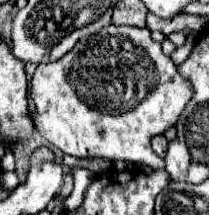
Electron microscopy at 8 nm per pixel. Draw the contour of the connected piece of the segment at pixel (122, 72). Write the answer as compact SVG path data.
M109 25L105 29L101 29L99 33L91 35L91 37L83 37L81 41L77 41L77 45L65 53L65 57L49 63L49 65L39 65L31 77L31 99L33 99L33 111L29 113L31 119L33 119L33 125L35 129L41 133L41 137L61 149L63 153L67 155L73 155L73 157L79 157L79 159L109 159L109 161L129 161L129 163L139 163L139 165L147 165L151 169L163 169L165 167L165 161L161 157L157 157L151 149L151 139L155 135L161 135L165 133L169 127L175 127L175 121L177 117L181 115L181 111L185 109L185 103L189 103L193 99L193 85L189 85L189 81L185 81L179 73L177 73L177 65L171 61L171 57L167 57L163 51L161 51L161 43L155 43L151 39L151 33L149 29L137 29L137 27L115 27L115 25Z

